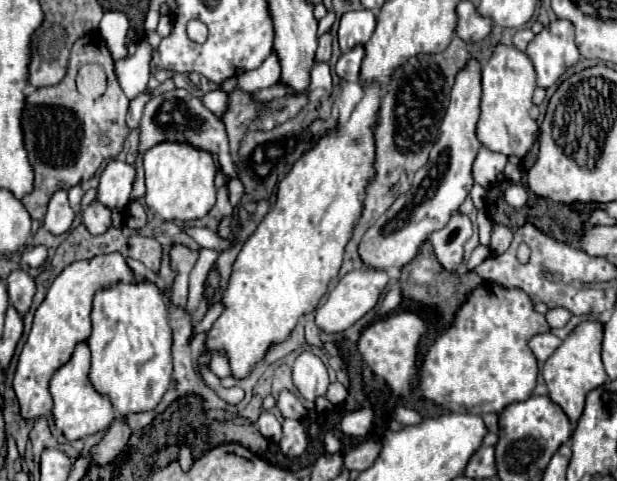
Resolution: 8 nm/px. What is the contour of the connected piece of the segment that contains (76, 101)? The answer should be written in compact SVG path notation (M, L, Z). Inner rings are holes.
M99 32L83 34L71 48L69 66L65 78L49 88L37 88L25 98L25 108L21 112L21 132L23 132L23 144L27 150L29 164L35 172L33 190L23 196L23 204L33 220L43 220L47 212L47 202L51 200L51 194L55 190L71 186L79 182L87 182L93 178L93 174L99 170L101 162L107 158L115 158L123 150L125 138L131 134L129 126L125 124L125 114L129 108L129 98L123 94L119 80L115 76L113 58L109 50L105 48ZM97 62L105 66L109 86L107 92L99 100L85 100L75 88L75 74L81 64ZM107 130L111 136L109 146L101 146L99 132Z

